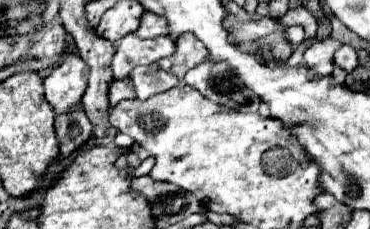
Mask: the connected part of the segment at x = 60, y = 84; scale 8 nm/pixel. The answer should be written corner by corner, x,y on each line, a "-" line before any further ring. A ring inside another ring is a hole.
74,53
64,55
64,63
54,67
44,79
46,101
54,113
72,113
82,107
82,95
88,87
88,65

